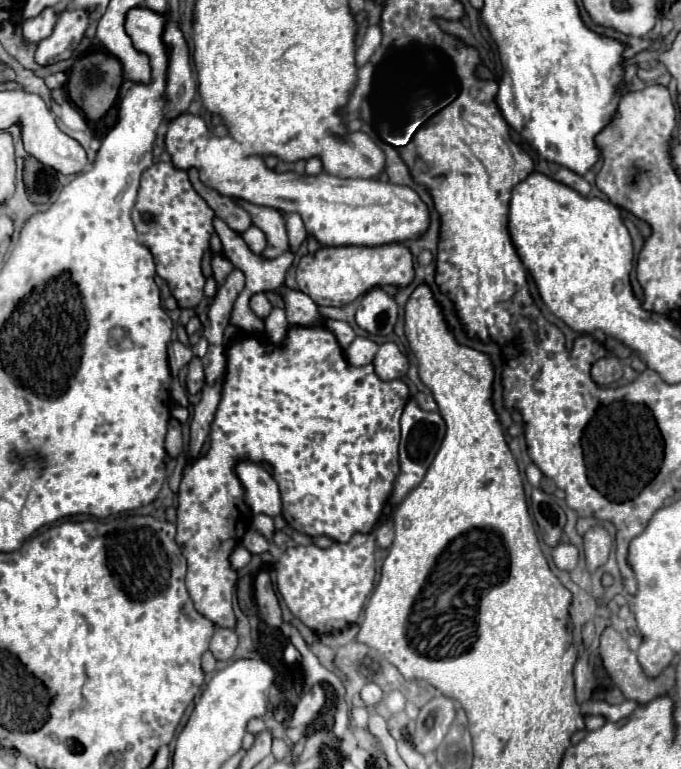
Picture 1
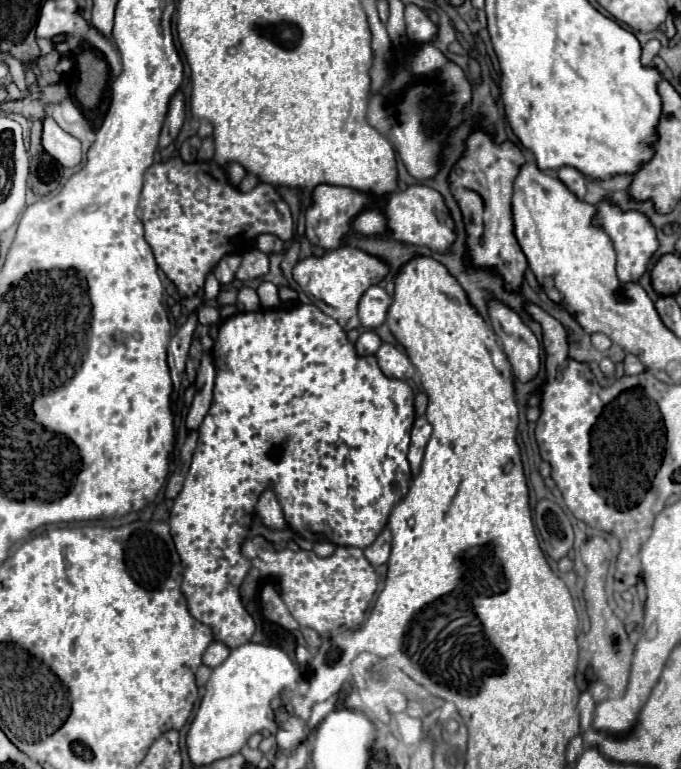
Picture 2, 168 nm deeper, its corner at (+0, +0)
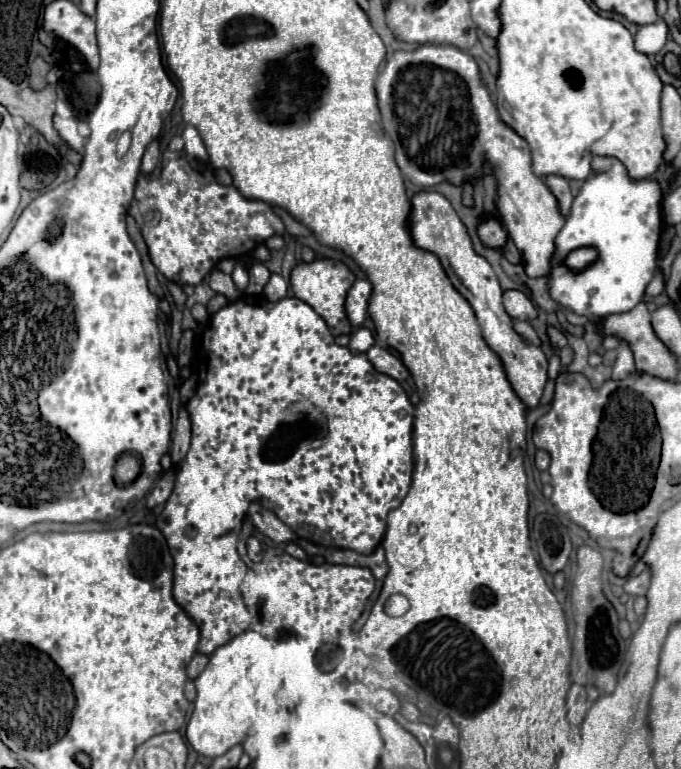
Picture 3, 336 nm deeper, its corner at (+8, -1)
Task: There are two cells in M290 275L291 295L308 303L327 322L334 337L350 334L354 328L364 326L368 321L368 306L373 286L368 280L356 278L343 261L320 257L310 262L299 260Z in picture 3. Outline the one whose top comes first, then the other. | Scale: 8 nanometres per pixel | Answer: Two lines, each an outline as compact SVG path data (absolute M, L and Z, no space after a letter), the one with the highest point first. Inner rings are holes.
M316 257L314 261L310 262L299 260L290 275L289 289L291 295L301 299L304 303L308 303L327 322L334 337L352 333L353 328L345 311L345 301L356 276L343 261L320 257Z
M356 278L345 301L345 311L352 328L364 326L368 321L369 299L373 286L370 281Z

